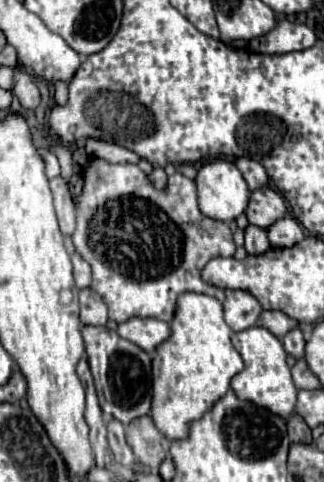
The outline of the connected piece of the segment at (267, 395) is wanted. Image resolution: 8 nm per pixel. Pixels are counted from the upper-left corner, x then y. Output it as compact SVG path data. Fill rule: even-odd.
M252 326L248 330L232 334L232 344L240 352L244 360L244 370L232 378L232 390L238 398L250 400L256 406L268 408L272 414L278 414L282 418L288 418L296 404L298 390L292 384L292 374L286 364L286 350L282 342L266 328Z

